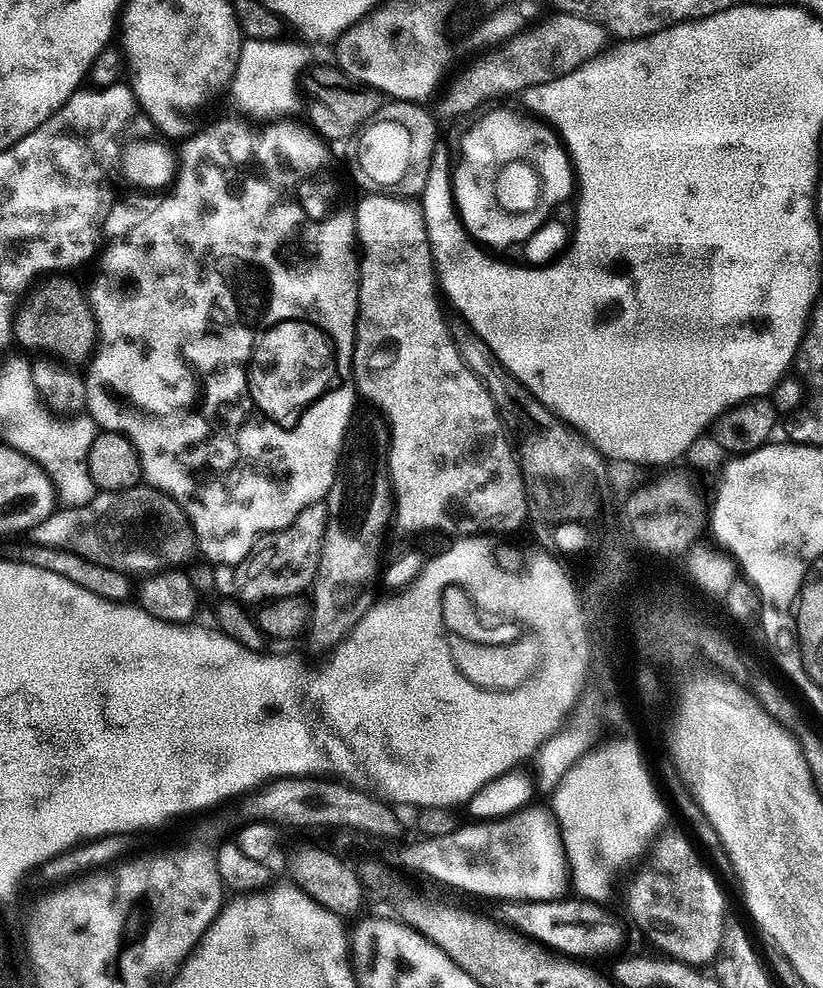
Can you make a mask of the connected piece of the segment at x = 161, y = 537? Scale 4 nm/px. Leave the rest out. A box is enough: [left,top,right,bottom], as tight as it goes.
[30,486,196,574]

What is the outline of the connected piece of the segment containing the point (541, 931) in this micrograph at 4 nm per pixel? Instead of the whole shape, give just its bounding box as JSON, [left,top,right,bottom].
[488,898,622,960]

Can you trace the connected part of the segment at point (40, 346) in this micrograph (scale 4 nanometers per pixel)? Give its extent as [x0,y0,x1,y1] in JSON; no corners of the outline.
[12,274,96,362]

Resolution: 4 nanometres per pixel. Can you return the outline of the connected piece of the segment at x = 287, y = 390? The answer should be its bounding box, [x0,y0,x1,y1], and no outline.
[250,324,346,424]

